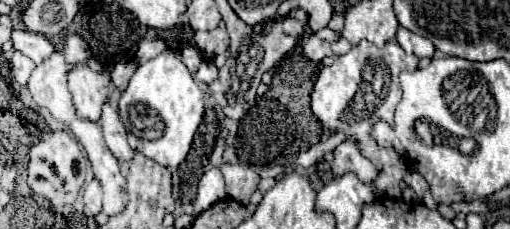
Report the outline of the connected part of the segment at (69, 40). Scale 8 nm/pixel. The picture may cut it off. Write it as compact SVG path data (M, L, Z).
M68 34L64 38L64 56L68 64L74 64L74 62L86 62L92 54L90 54L88 44L80 36Z

